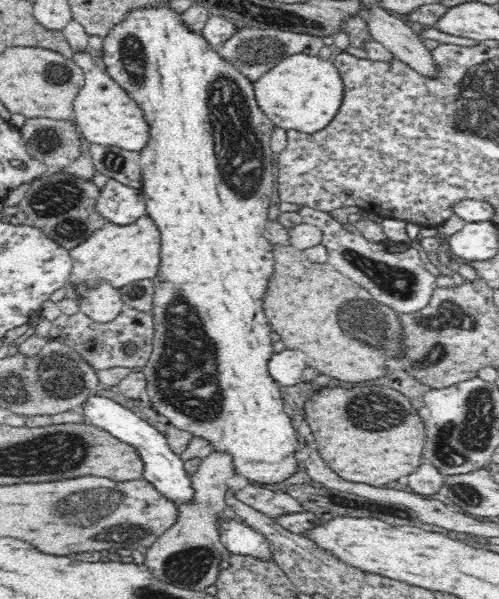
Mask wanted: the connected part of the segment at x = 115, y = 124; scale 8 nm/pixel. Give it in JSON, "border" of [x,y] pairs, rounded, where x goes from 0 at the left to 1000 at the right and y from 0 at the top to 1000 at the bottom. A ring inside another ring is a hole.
{"border":[[[160,85],[148,92],[152,109],[168,122],[168,140],[148,170],[150,205],[174,235],[204,244],[226,242],[242,249],[279,254],[299,239],[299,207],[275,172],[214,122],[202,119],[184,98],[184,85]]]}

